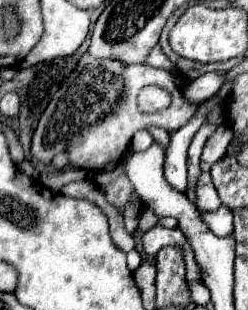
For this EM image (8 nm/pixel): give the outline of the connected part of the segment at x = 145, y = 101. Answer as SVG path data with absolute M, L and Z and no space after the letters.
M143 87L139 93L139 109L143 113L155 113L171 105L171 95L161 87Z

